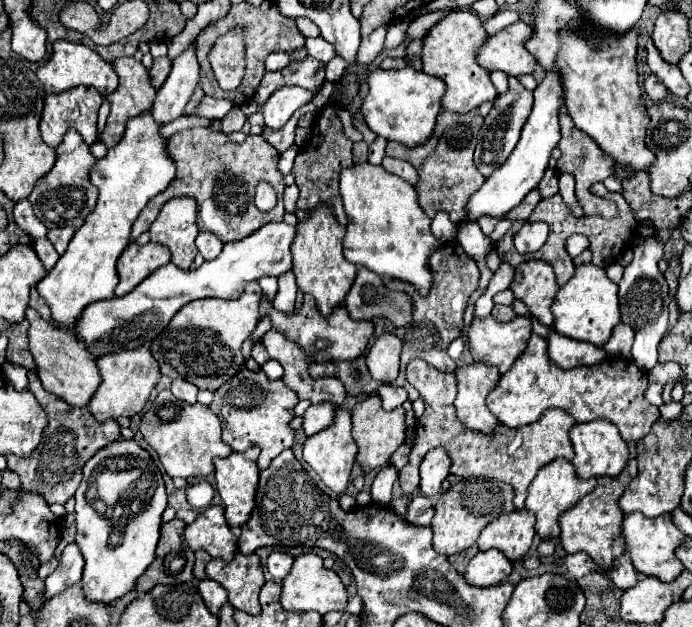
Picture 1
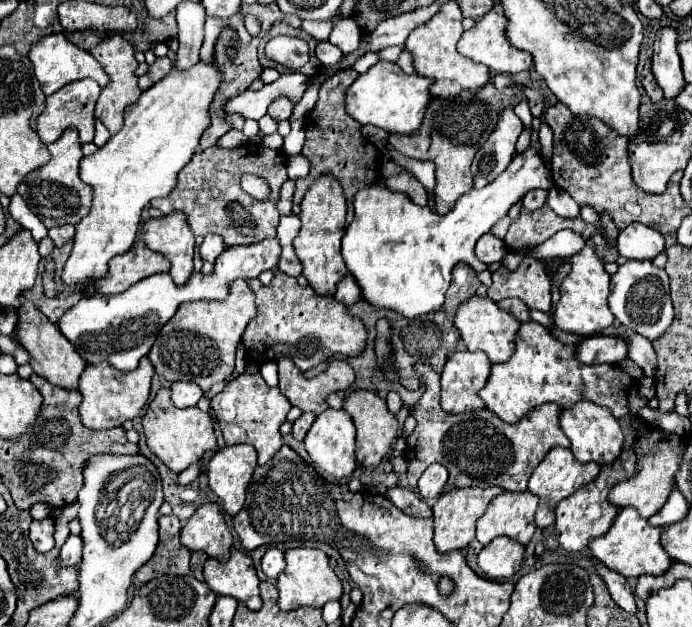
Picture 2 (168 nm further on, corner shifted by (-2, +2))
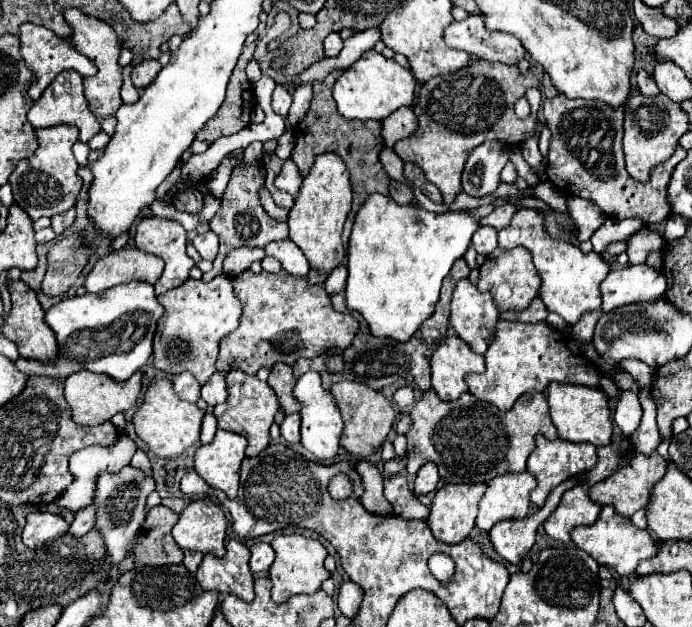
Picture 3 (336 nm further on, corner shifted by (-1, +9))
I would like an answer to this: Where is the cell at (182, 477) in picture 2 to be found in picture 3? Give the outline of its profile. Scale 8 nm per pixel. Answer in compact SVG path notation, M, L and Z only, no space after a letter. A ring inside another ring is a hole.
M206 413L201 427L200 442L201 444L210 443L217 431L217 419L214 414Z

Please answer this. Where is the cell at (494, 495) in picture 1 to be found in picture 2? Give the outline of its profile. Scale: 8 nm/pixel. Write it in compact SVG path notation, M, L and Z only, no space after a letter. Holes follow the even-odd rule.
M500 486L492 488L452 488L446 494L438 498L434 504L434 544L438 552L450 552L450 550L462 550L470 544L470 540L476 534L476 522L492 502L492 498L504 494Z

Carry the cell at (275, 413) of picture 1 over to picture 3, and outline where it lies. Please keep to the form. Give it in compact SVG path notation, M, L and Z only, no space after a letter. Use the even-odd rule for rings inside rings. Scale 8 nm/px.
M233 369L225 377L227 381L227 401L219 407L215 407L215 417L217 417L217 429L233 431L239 433L247 439L245 455L253 457L259 455L267 445L269 445L269 427L273 425L273 417L279 411L279 401L275 391L265 381L259 381L255 375L247 375L239 369Z

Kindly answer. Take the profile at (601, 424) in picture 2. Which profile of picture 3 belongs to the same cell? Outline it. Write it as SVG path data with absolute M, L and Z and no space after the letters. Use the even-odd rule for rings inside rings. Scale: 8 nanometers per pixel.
M549 383L545 395L549 401L549 413L551 413L553 425L557 427L561 439L573 441L573 443L593 443L595 447L607 445L611 441L613 421L607 405L607 395L601 389L571 385L571 383Z

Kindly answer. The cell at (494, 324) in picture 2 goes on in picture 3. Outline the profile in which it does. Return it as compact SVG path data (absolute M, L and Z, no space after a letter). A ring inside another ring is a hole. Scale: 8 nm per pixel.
M461 279L451 297L449 325L479 355L483 355L493 337L499 311L489 293L481 293L469 279Z

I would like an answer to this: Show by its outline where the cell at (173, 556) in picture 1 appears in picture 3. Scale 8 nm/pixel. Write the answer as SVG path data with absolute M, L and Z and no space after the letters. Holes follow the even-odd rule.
M165 505L151 507L143 523L143 531L137 535L135 559L143 565L177 565L183 561L183 551L171 537L171 529L177 523L177 513Z

